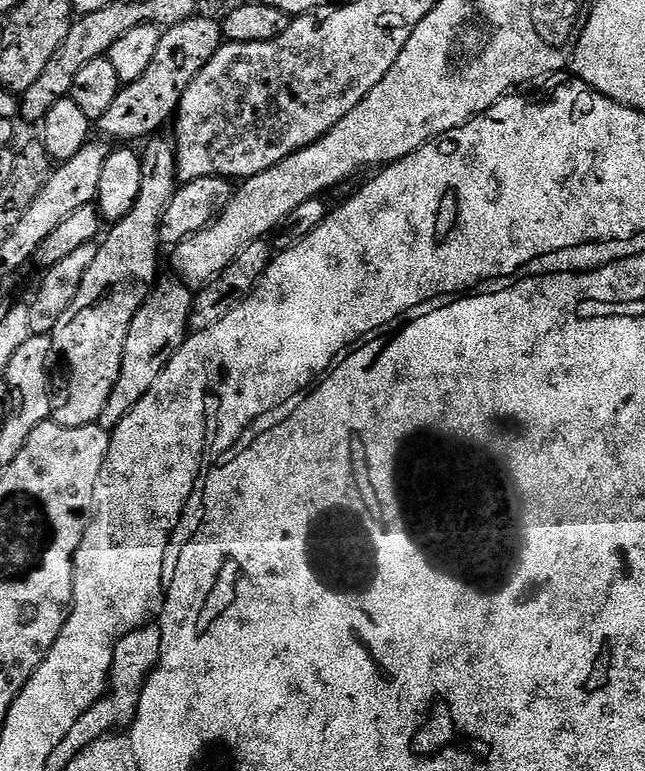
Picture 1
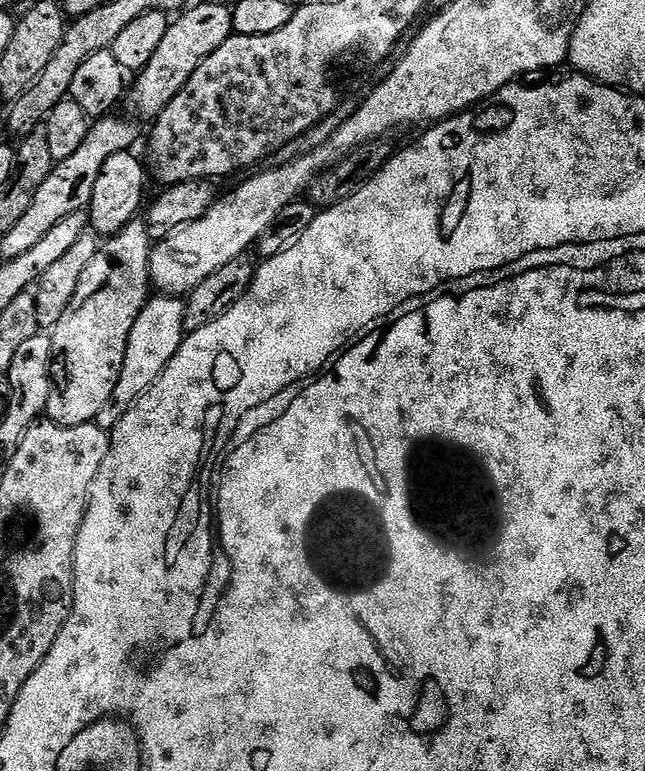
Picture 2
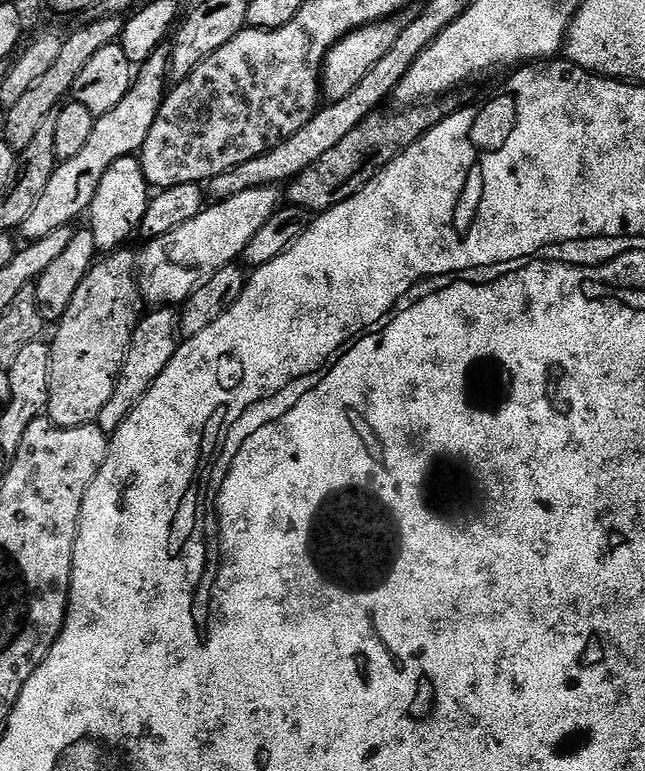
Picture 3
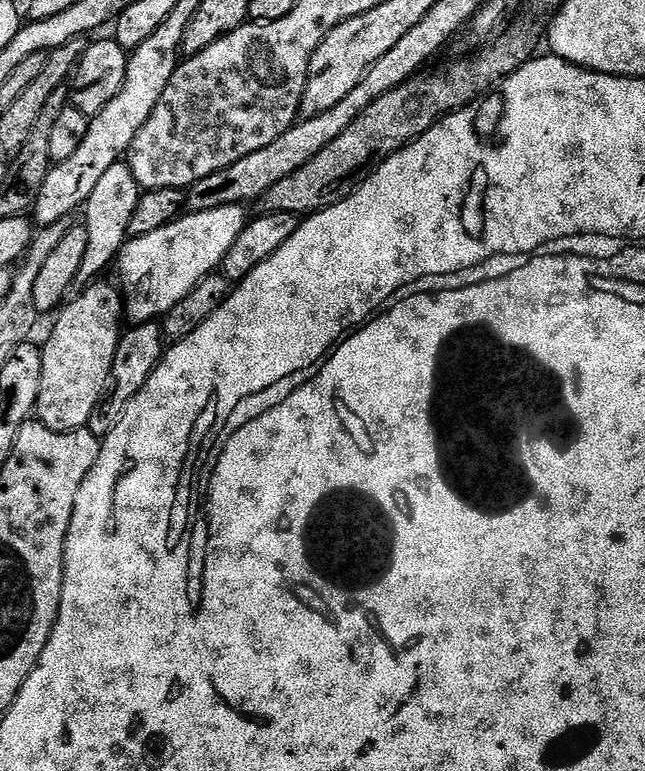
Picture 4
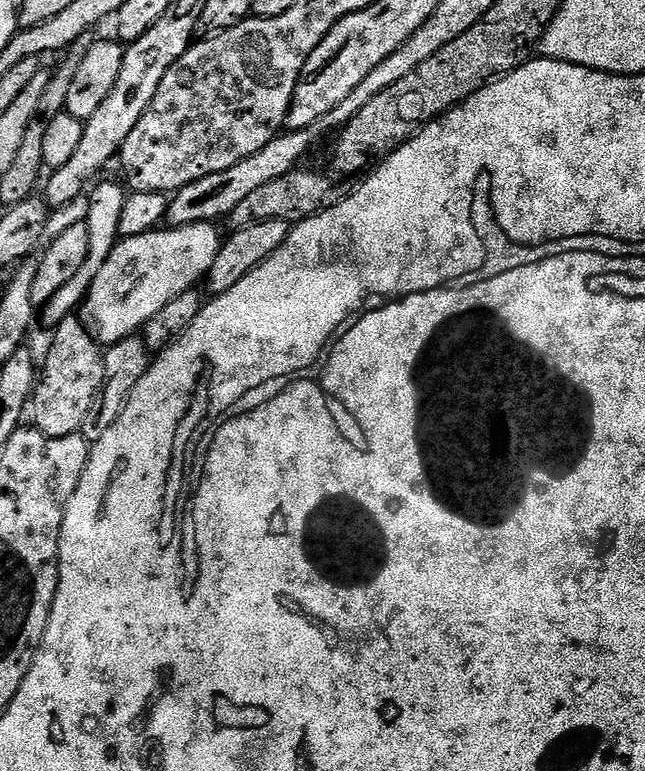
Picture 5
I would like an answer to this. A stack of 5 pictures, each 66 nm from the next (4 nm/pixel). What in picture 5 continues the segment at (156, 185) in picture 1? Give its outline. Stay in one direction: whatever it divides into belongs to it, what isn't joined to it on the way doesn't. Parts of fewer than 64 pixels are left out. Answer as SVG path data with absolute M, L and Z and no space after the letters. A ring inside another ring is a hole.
M73 314L64 319L56 329L56 341L48 352L48 357L42 360L42 371L39 373L36 390L30 401L31 411L36 411L35 427L48 436L74 436L88 423L90 410L96 405L101 388L104 387L104 353L99 340L90 331L89 325L79 320L79 315Z

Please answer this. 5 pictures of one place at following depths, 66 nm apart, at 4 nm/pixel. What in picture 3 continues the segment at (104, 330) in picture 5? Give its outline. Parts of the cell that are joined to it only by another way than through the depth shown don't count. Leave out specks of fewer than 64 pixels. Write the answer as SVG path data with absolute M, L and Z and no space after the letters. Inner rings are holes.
M279 187L251 188L244 190L234 198L226 198L209 203L204 211L200 212L190 222L170 230L170 234L162 234L162 238L147 241L138 256L138 283L140 285L140 299L148 306L180 306L194 294L197 288L206 284L218 270L227 264L239 261L244 255L246 246L262 226L276 213L282 204L282 192Z

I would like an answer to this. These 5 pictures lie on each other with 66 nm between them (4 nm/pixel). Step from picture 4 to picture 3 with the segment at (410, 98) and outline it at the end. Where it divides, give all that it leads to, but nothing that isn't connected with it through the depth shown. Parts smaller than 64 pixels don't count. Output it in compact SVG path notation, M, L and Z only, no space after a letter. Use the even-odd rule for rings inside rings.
M449 94L439 102L425 102L415 106L404 106L400 112L377 111L375 114L368 116L334 146L334 150L322 154L314 166L306 166L302 174L298 174L287 185L286 200L293 208L301 208L310 214L319 214L329 212L334 206L346 202L362 186L366 186L377 174L381 168L398 158L414 142L418 142L438 122L442 122L444 117L452 115L461 107L462 101L459 95Z

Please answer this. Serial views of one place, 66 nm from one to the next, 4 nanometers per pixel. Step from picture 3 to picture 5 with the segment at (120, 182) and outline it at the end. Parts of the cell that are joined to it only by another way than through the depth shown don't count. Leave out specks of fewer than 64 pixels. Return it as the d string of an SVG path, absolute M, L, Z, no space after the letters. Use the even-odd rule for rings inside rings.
M104 180L96 189L91 189L90 214L86 221L90 230L90 250L86 262L82 266L82 270L78 270L78 274L74 274L74 278L70 278L70 282L66 282L66 286L62 290L58 290L58 294L54 294L54 298L50 298L50 302L42 305L42 320L44 316L44 324L48 330L54 330L70 315L77 311L76 307L83 305L88 298L88 291L94 282L94 278L98 278L98 270L102 270L102 262L106 262L106 258L110 258L110 252L114 250L116 241L121 239L120 223L122 222L122 208L126 206L128 192L123 183L115 184L112 180Z

